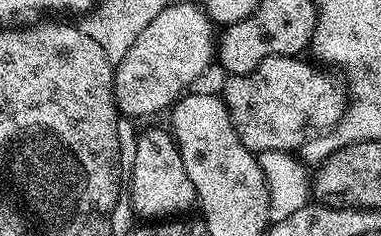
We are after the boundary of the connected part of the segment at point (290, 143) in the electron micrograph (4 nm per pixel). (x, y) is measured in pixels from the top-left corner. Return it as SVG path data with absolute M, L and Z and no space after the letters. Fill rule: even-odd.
M269 57L251 73L233 74L226 90L221 90L220 96L226 102L236 135L240 135L244 147L255 154L277 149L297 151L304 142L329 133L344 115L348 97L339 82L337 85L329 77L331 74L317 64L302 60L306 59Z

